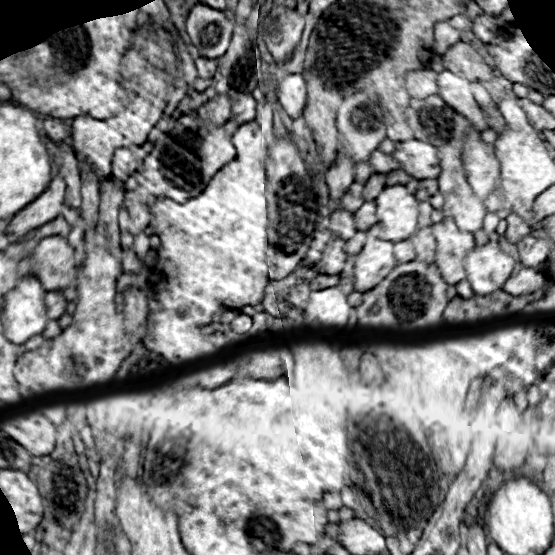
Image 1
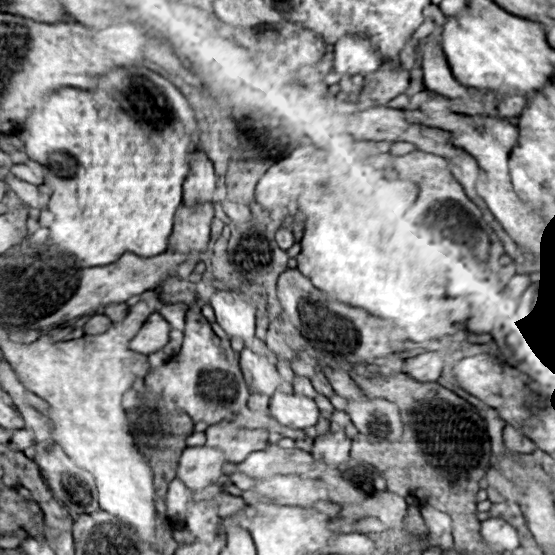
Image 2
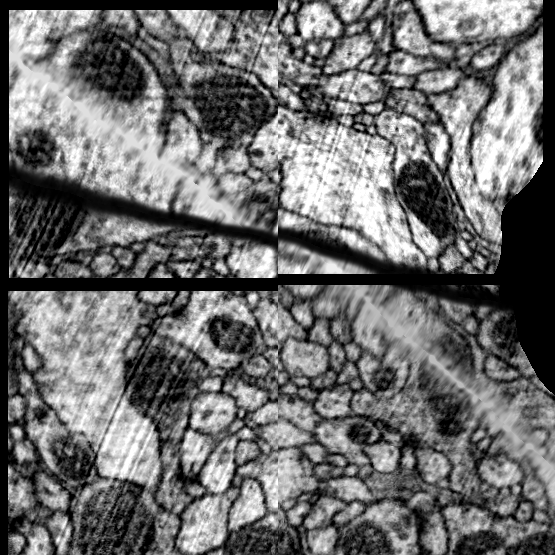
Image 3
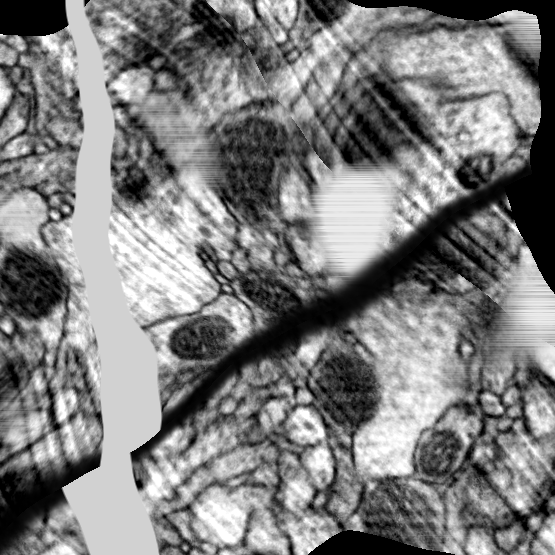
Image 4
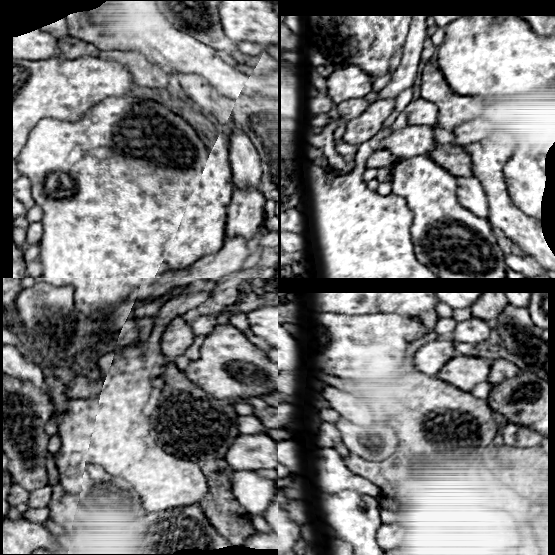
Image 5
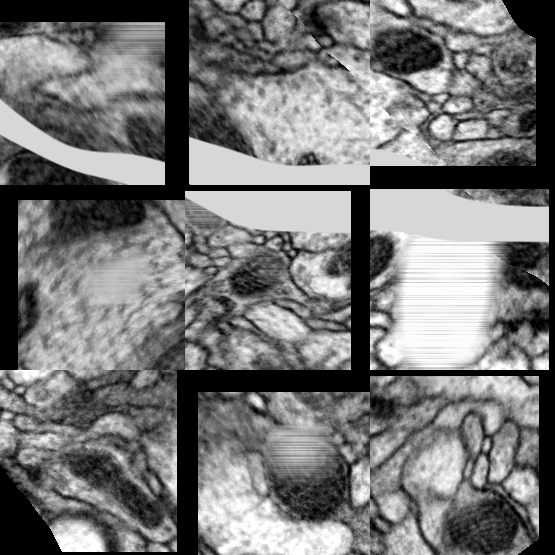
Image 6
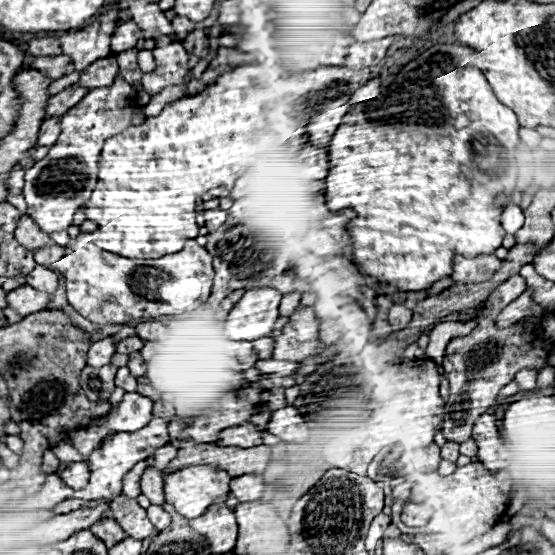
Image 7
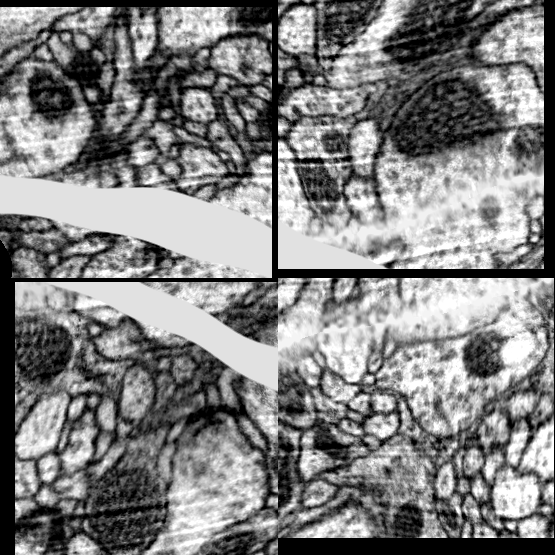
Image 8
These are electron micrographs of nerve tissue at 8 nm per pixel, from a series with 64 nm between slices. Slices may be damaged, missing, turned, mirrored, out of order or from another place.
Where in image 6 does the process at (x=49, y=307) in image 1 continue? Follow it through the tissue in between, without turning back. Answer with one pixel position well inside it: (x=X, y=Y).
(x=256, y=10)

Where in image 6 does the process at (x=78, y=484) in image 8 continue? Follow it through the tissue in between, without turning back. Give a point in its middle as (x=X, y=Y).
(x=351, y=411)

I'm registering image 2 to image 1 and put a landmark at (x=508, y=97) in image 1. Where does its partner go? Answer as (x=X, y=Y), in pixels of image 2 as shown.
(x=365, y=547)

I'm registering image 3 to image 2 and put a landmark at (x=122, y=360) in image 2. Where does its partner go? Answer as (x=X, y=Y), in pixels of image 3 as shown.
(x=129, y=310)

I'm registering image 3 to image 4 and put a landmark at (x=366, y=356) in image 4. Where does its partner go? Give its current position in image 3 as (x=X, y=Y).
(x=128, y=350)

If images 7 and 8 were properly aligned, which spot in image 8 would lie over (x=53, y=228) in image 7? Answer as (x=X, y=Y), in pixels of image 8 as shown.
(x=356, y=373)

